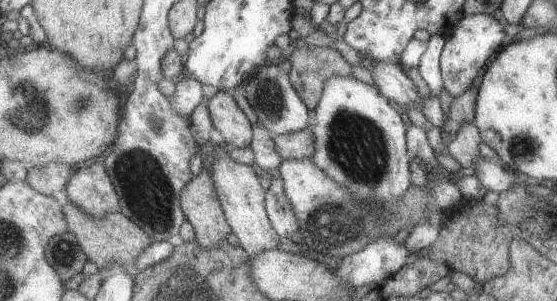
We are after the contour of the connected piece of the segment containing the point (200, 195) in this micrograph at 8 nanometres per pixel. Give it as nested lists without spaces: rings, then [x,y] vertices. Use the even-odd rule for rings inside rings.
[[[201,171],[189,185],[187,189],[183,189],[183,211],[189,219],[189,223],[195,229],[195,239],[205,247],[205,249],[213,249],[219,247],[223,243],[227,243],[227,237],[233,233],[231,223],[227,219],[227,213],[223,209],[223,203],[219,199],[217,187],[215,187],[215,177],[211,171]]]

